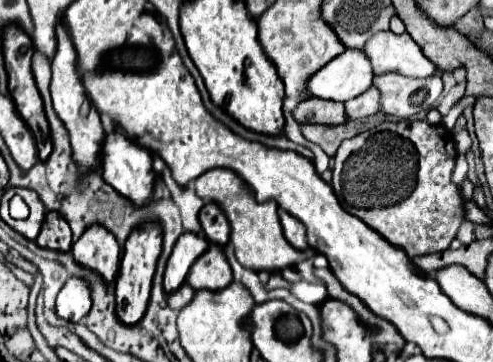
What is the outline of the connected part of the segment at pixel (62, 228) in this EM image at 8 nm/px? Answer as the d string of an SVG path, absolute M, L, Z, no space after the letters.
M48 211L42 223L42 231L36 239L40 247L56 249L56 251L70 251L72 247L72 231L70 225L62 219L58 211Z

